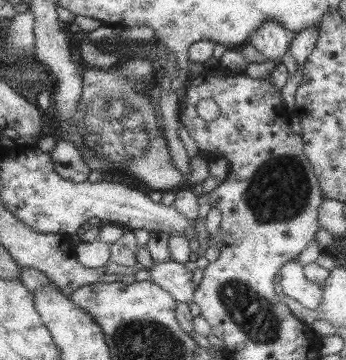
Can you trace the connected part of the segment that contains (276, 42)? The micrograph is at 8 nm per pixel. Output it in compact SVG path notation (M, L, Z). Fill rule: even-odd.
M264 21L254 33L250 33L249 37L251 37L250 44L270 61L282 59L291 44L290 32L278 21Z

